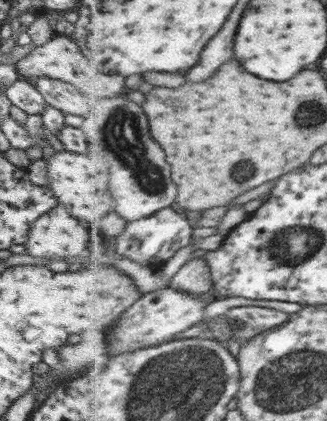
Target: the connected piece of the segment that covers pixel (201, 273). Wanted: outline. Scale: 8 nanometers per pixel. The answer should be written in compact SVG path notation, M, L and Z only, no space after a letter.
M205 257L188 261L173 277L171 286L191 294L209 294L215 287L211 265Z

